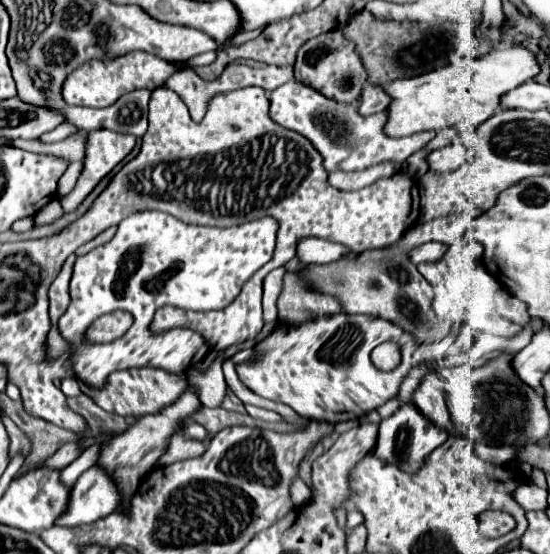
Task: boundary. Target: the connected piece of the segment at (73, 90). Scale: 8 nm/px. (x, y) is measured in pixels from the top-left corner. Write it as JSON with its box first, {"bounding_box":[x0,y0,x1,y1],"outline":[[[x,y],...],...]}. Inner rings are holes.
{"bounding_box":[63,51,177,107],"outline":[[[131,51],[117,59],[91,59],[71,71],[63,83],[63,101],[69,105],[81,105],[81,107],[109,107],[113,105],[121,95],[135,91],[135,89],[155,89],[155,85],[163,83],[173,71],[177,69],[175,63],[169,63],[165,59],[159,59],[157,55],[145,53],[145,51]],[[101,95],[105,101],[99,101]]]}

